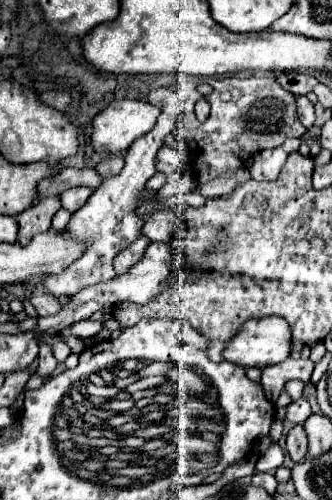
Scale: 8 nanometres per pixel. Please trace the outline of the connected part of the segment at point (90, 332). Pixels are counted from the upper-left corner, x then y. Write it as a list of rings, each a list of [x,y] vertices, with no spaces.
[[[78,322],[78,324],[72,324],[70,328],[66,328],[66,330],[62,330],[60,334],[84,334],[86,338],[90,338],[90,336],[94,336],[98,330],[102,328],[102,324],[100,322]]]

